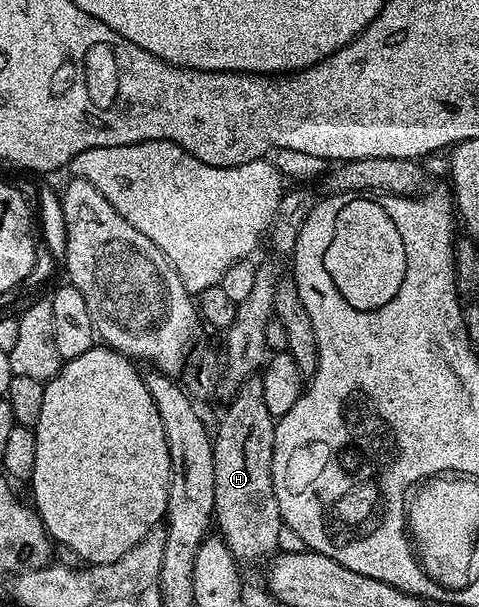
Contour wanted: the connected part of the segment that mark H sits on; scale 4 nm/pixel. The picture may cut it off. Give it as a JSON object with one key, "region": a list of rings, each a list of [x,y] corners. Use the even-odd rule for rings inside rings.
{"region":[[[261,378],[246,379],[232,400],[222,424],[212,435],[214,444],[214,518],[217,534],[243,564],[254,563],[261,555],[273,556],[279,550],[280,529],[284,526],[280,505],[272,485],[275,416],[264,409]],[[242,407],[256,407],[245,411]]]}

